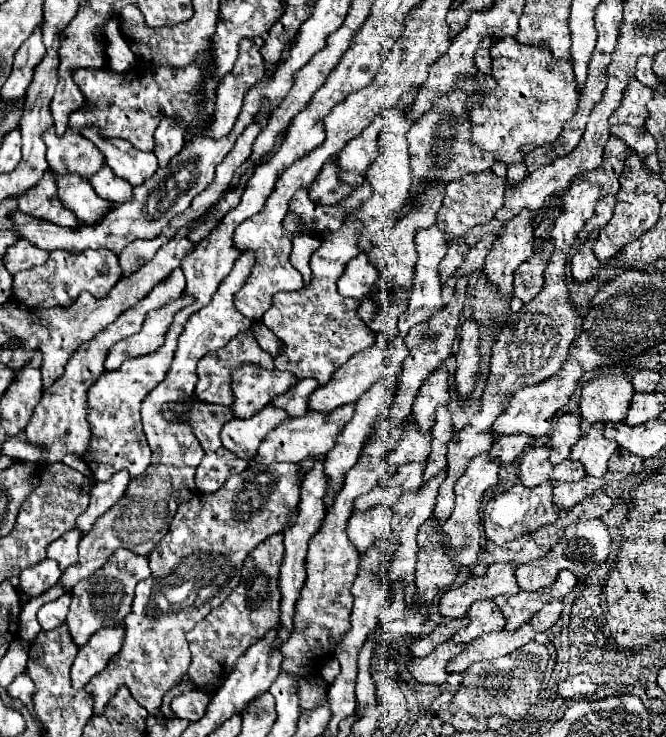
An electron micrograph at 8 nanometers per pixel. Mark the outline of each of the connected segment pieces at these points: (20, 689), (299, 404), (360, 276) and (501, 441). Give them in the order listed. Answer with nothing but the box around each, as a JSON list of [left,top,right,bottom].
[[8,674,34,706],[272,378,318,416],[338,252,378,298],[490,436,530,466]]

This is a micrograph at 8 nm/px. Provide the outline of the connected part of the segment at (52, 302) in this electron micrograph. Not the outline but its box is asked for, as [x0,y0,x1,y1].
[14,250,122,308]

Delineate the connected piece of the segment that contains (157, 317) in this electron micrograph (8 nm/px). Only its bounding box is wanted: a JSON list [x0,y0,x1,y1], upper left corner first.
[104,296,192,370]

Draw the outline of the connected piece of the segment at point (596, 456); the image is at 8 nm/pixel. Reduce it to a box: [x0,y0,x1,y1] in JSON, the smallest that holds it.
[570,426,618,476]

